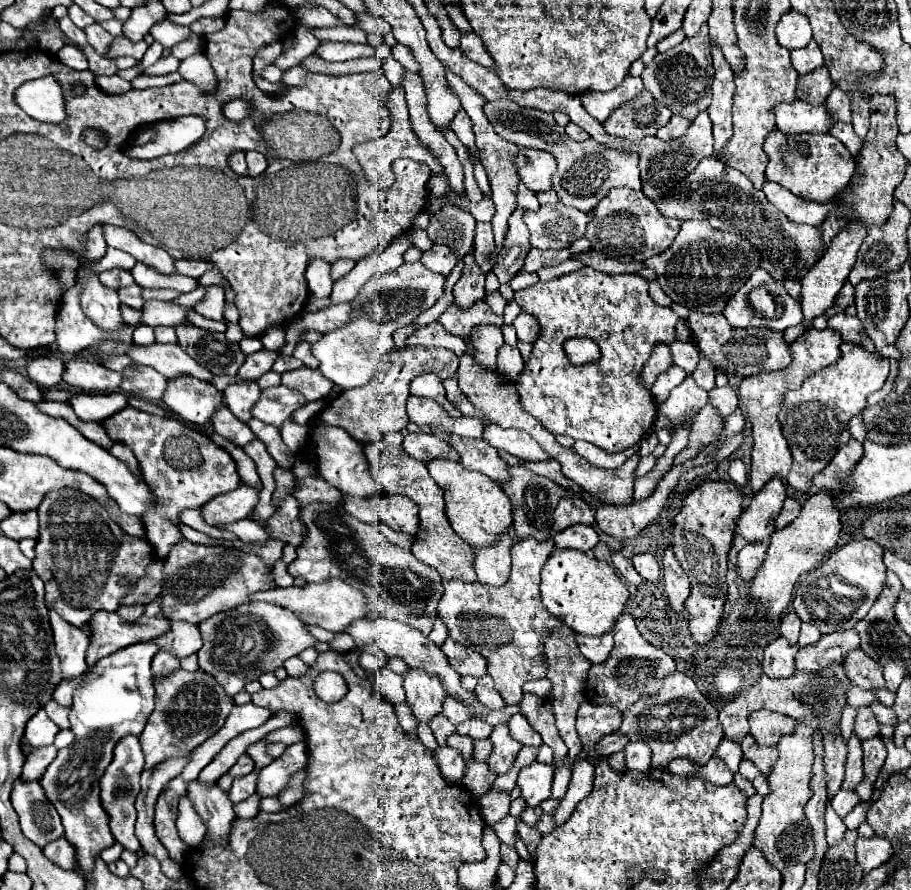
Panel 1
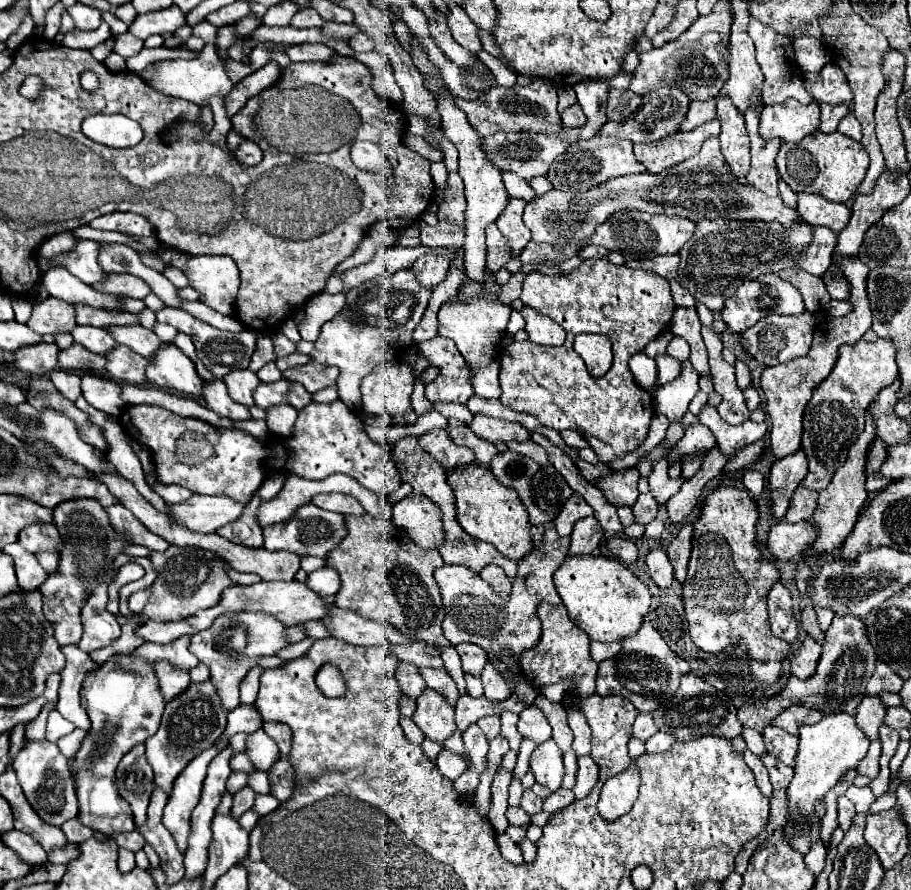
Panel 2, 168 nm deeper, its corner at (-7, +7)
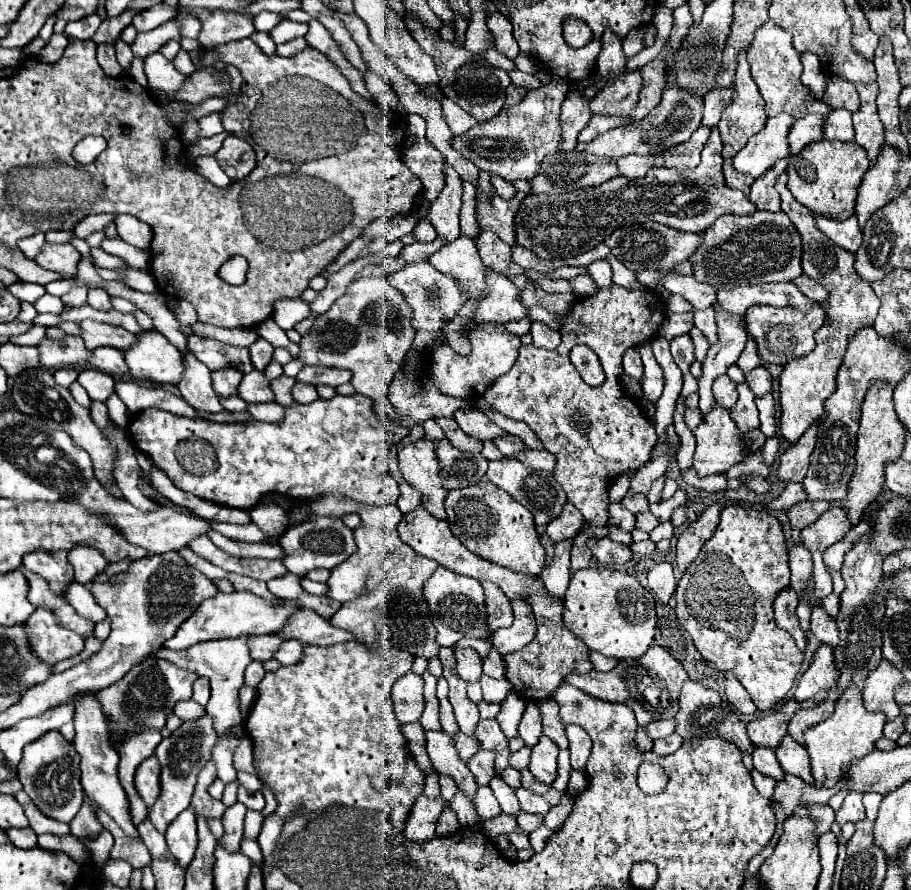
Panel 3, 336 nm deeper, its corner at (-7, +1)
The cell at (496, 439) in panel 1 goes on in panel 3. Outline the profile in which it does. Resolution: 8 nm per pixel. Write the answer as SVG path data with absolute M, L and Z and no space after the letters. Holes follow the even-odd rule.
M466 409L454 413L456 423L460 429L464 429L470 437L478 441L494 441L496 437L504 437L506 431L502 431L494 421L490 421L482 411L478 409Z

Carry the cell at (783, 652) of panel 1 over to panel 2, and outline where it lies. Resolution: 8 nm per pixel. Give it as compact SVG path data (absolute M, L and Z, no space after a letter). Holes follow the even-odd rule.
M804 637L802 647L790 657L790 665L792 665L792 675L798 679L808 679L810 675L814 675L818 659L822 655L822 645L814 639Z

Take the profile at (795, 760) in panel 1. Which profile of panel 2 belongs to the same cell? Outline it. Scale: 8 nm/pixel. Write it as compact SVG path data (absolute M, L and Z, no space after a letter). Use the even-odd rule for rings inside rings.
M848 713L824 715L816 725L800 727L800 747L796 755L794 779L788 787L788 825L784 827L784 837L792 841L796 851L808 853L810 841L820 839L820 819L814 813L814 805L840 781L840 777L858 765L858 761L868 751L868 737L856 725L856 719Z

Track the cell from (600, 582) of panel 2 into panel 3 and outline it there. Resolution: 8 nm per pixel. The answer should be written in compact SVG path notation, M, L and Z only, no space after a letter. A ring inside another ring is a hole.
M578 569L570 577L564 597L564 625L592 651L616 659L642 657L652 645L656 629L654 597L632 575L614 569Z

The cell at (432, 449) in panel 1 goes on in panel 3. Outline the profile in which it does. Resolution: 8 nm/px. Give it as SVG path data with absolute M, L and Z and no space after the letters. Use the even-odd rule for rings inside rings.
M448 439L436 443L436 457L440 463L440 477L446 489L462 489L478 483L486 475L488 461L482 453L466 453L456 447Z

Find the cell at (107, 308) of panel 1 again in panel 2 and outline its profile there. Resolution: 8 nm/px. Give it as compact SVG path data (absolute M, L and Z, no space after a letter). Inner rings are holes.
M78 241L74 245L74 249L68 253L60 253L50 259L38 257L38 267L42 273L46 273L52 265L60 265L60 267L68 269L74 277L84 281L86 285L92 285L106 277L106 273L102 271L102 267L96 261L98 247L100 247L98 241Z

